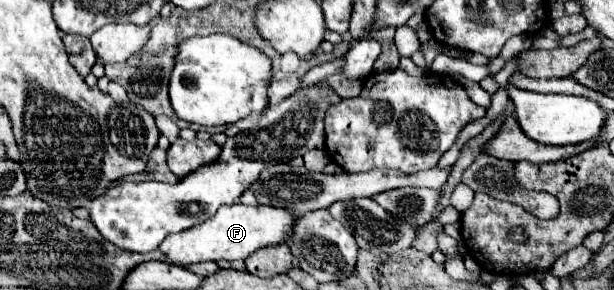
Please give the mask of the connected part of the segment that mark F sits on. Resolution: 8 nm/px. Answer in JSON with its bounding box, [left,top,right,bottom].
[159,204,295,266]

